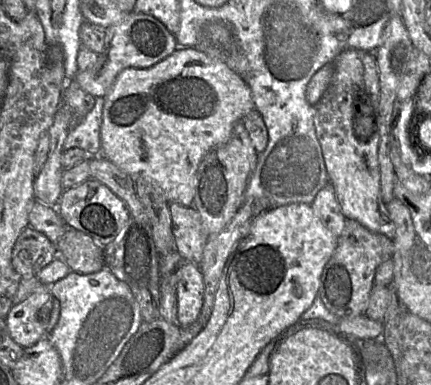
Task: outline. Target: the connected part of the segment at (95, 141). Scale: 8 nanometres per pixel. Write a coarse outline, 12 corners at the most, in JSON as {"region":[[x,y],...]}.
{"region":[[96,98],[84,120],[70,130],[64,150],[101,155],[105,98]]}

